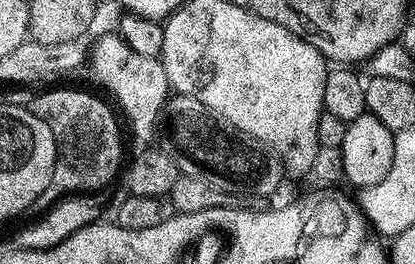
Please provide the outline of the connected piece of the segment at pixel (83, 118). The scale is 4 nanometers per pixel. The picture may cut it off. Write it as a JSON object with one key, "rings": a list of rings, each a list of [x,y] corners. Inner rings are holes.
{"rings":[[[46,90],[43,94],[35,93],[28,108],[33,114],[40,116],[40,120],[44,120],[48,128],[52,128],[58,159],[54,165],[50,186],[44,188],[44,192],[40,192],[40,196],[36,196],[36,200],[30,205],[31,215],[46,214],[67,196],[105,191],[117,174],[119,177],[124,166],[122,130],[114,119],[115,111],[111,103],[106,102],[101,102],[96,95],[89,94],[86,90]]]}

